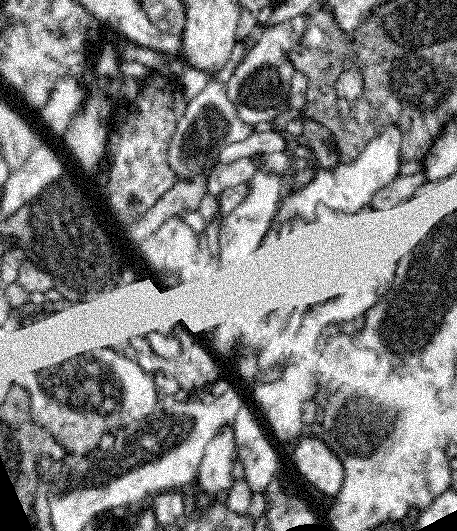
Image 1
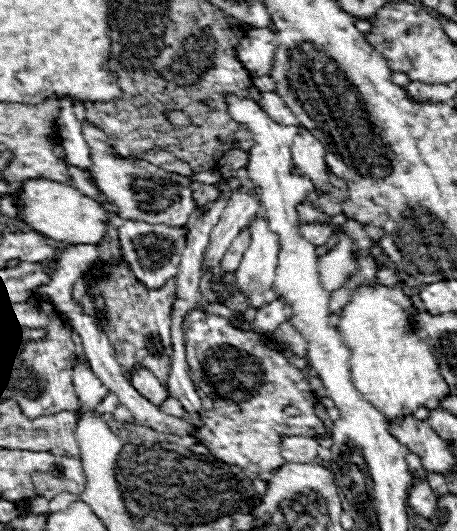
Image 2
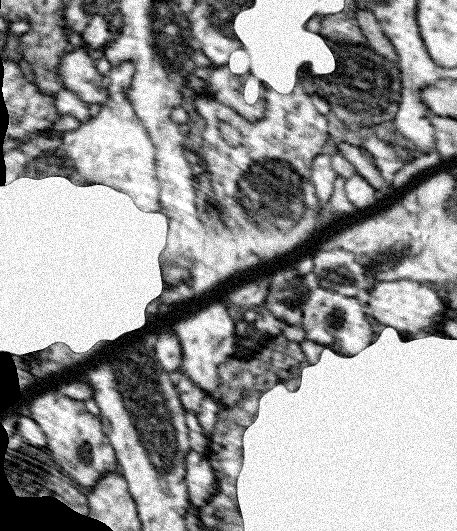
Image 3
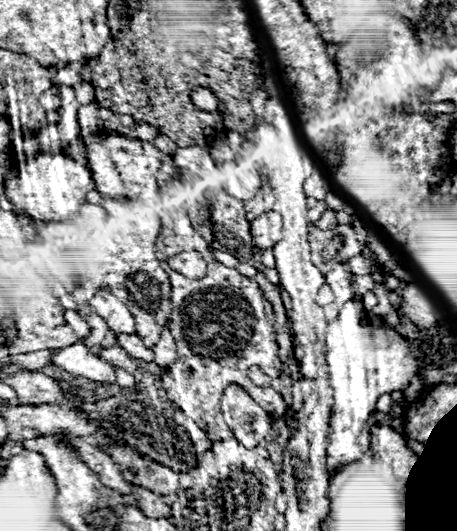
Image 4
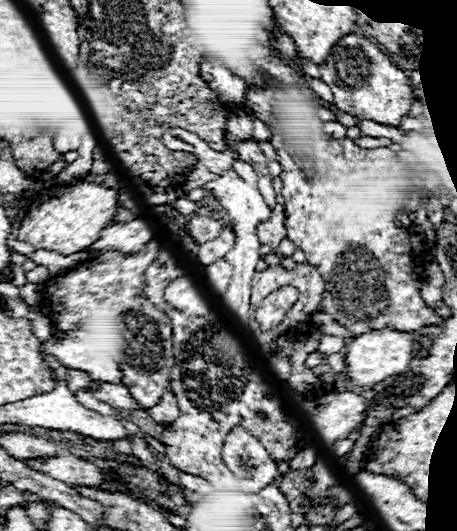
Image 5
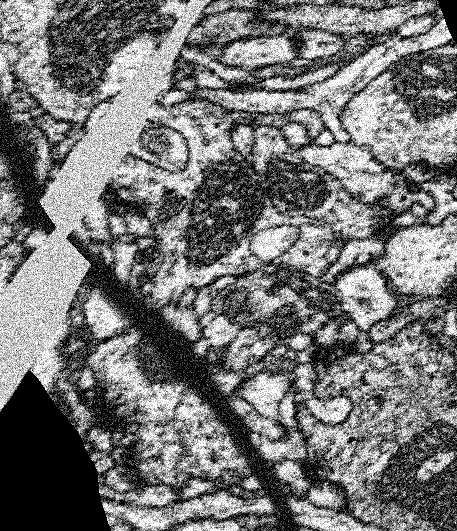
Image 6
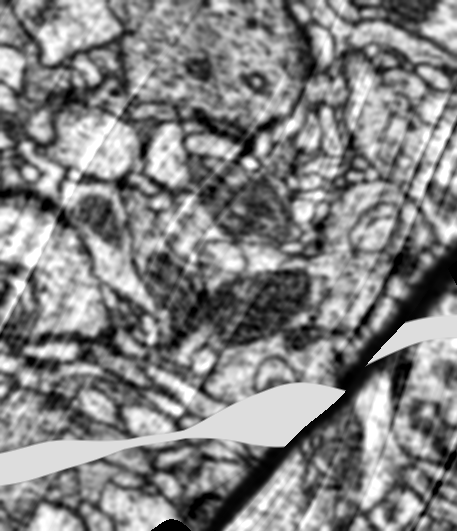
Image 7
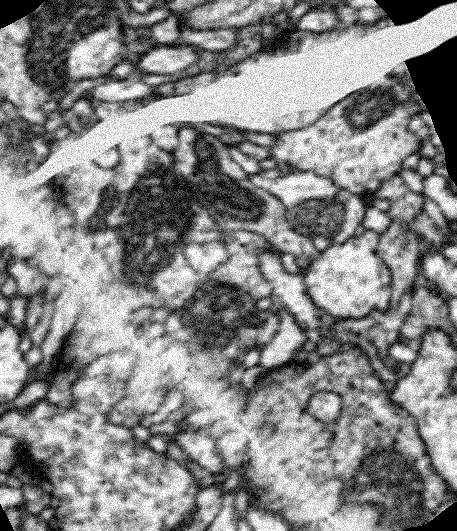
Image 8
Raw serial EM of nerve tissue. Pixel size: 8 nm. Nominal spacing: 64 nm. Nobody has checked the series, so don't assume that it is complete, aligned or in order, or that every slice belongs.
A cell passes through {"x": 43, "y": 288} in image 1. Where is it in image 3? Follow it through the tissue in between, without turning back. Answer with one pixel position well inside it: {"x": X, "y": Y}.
{"x": 336, "y": 25}

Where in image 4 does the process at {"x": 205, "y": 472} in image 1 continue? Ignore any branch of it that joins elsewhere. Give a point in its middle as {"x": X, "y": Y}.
{"x": 395, "y": 466}

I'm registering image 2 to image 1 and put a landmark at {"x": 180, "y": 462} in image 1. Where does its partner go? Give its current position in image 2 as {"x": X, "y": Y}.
{"x": 385, "y": 463}

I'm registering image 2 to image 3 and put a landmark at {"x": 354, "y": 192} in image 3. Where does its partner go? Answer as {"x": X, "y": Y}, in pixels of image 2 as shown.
{"x": 151, "y": 384}

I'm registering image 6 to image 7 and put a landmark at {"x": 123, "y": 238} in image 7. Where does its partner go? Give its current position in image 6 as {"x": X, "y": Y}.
{"x": 354, "y": 192}

